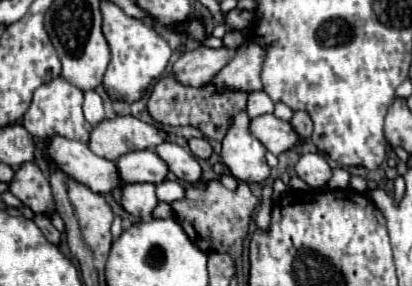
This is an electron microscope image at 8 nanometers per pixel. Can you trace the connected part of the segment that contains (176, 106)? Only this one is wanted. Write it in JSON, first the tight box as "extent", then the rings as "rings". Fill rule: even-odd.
{"extent":[148,73,248,141],"rings":[[[168,73],[166,77],[156,81],[148,99],[148,111],[152,119],[160,125],[174,125],[174,127],[190,125],[200,129],[204,137],[222,141],[230,127],[230,119],[238,111],[246,111],[246,99],[248,99],[248,93],[244,91],[236,91],[230,87],[218,89],[214,83],[202,85],[202,87],[188,87],[188,85],[182,85],[172,73]]]}

